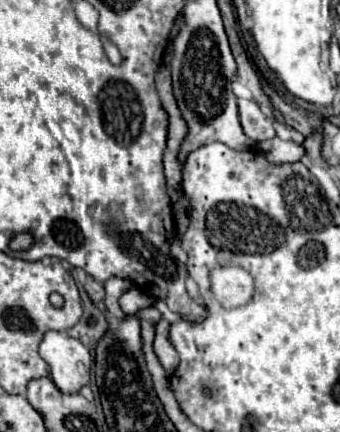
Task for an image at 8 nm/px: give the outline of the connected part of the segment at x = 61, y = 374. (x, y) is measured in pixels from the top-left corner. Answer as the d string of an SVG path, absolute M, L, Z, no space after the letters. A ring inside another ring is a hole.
M50 330L44 334L38 352L50 364L50 376L64 394L74 394L90 382L92 358L80 340L64 332Z

